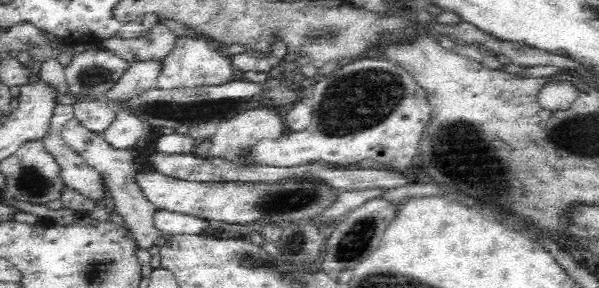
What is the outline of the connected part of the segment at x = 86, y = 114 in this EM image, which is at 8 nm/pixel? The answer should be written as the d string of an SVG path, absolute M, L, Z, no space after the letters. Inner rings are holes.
M96 99L78 102L74 104L73 109L75 111L75 117L88 130L101 135L114 122L117 113L107 103Z

